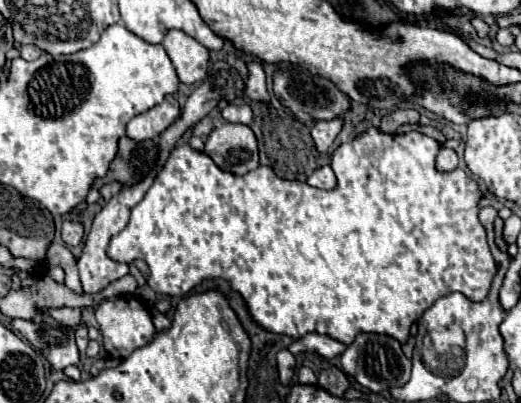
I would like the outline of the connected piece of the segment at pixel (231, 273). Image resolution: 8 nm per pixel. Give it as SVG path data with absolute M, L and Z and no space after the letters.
M367 127L355 139L351 139L349 143L341 143L333 151L331 165L337 175L337 187L331 191L323 191L323 189L315 189L301 181L281 179L271 167L265 167L265 165L259 165L255 171L249 171L245 175L233 175L229 171L219 169L209 155L191 149L187 143L177 145L173 149L171 157L167 159L165 167L157 175L155 183L151 185L151 189L145 193L143 201L139 201L131 209L129 225L121 233L111 237L107 255L119 263L143 259L151 273L149 275L151 289L157 293L161 291L171 297L185 297L193 287L197 287L205 279L227 279L229 285L237 293L241 293L245 307L251 315L251 321L271 333L289 335L293 339L299 339L305 333L317 331L323 335L331 335L337 341L343 341L345 345L349 345L357 333L387 333L387 335L395 337L397 341L405 343L409 337L411 323L415 323L425 313L425 309L429 309L439 297L461 291L463 295L471 297L471 301L483 301L489 293L491 277L495 275L495 261L493 261L489 245L487 245L485 229L477 219L477 199L481 199L479 187L461 169L455 169L449 173L437 171L437 167L435 167L437 151L439 151L439 143L433 137L423 135L419 131L391 135L391 133L383 133L379 127Z

